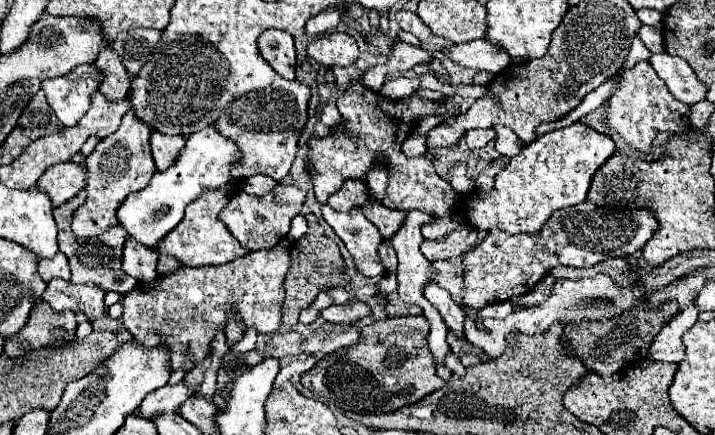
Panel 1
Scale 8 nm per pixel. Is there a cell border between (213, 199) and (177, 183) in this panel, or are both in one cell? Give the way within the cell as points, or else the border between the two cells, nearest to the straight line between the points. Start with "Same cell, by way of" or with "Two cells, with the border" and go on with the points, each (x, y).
Two cells, with the border (165, 238), (166, 234), (173, 231), (182, 221), (182, 218), (185, 216), (185, 209), (192, 202), (198, 200), (206, 190), (236, 189)

